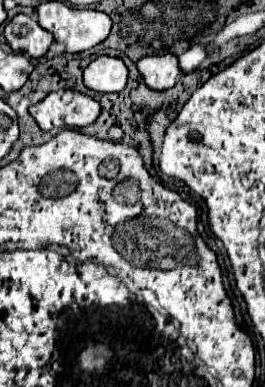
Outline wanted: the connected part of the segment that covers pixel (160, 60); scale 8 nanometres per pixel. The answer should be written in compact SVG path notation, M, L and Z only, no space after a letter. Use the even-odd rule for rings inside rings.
M163 54L163 56L145 56L137 62L137 68L141 76L145 78L145 84L153 90L167 90L175 86L181 68L175 54Z

